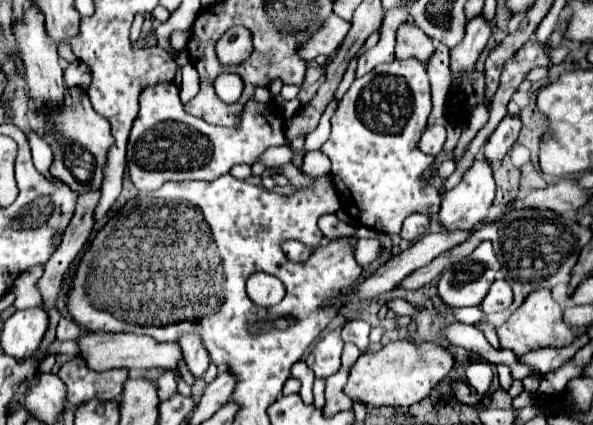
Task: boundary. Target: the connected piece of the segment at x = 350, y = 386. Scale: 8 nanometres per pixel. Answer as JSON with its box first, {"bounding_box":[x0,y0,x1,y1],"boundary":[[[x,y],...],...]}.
{"bounding_box":[344,341,454,407],"boundary":[[[396,341],[382,347],[378,353],[364,353],[350,369],[348,383],[344,393],[352,401],[360,401],[366,407],[410,407],[422,401],[432,387],[444,379],[450,369],[454,367],[454,357],[438,347],[436,343],[410,343],[410,341]]]}

